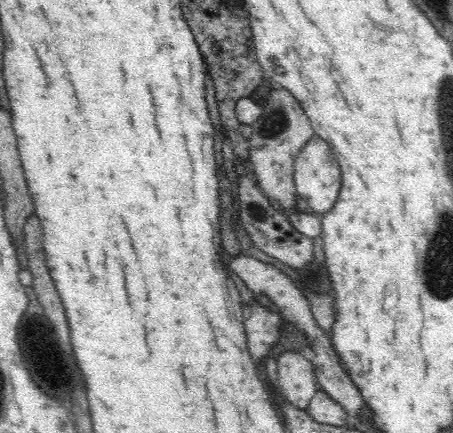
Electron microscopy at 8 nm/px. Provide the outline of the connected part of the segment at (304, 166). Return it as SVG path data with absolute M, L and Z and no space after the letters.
M314 135L300 149L300 153L296 154L294 159L292 182L294 182L294 190L297 195L302 197L310 209L317 212L318 215L321 212L330 211L334 202L339 198L338 194L342 187L342 173L340 173L340 166L336 162L334 153L330 150L330 145L321 137Z

